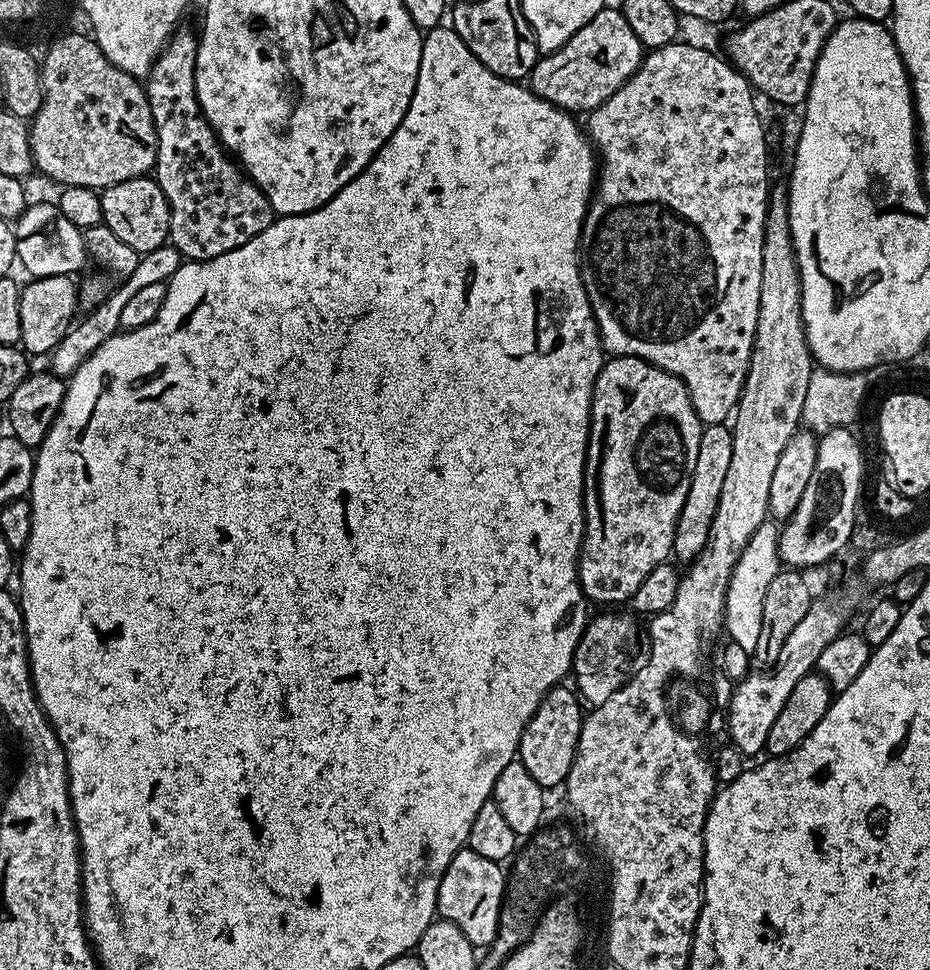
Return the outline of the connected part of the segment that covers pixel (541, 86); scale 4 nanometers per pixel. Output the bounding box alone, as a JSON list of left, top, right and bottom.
[530,6,646,114]

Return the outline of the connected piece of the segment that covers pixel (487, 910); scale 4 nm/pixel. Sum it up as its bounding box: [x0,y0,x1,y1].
[436,846,505,949]

